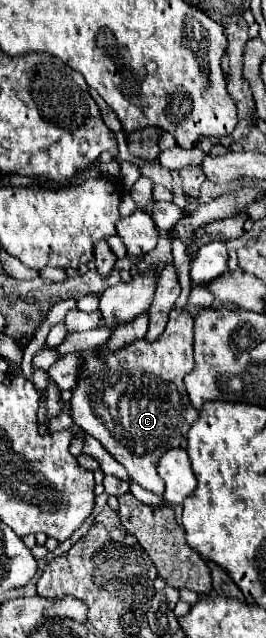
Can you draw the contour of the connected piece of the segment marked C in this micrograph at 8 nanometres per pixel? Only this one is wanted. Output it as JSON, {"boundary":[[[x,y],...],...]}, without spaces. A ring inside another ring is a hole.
{"boundary":[[[173,308],[169,314],[169,324],[165,334],[149,344],[145,340],[133,342],[131,346],[117,350],[115,354],[103,354],[103,358],[93,358],[93,350],[83,352],[87,362],[83,366],[83,378],[79,378],[73,390],[71,408],[73,422],[79,424],[89,436],[97,438],[111,456],[115,456],[129,472],[129,476],[145,490],[163,496],[163,480],[157,474],[157,462],[169,448],[177,448],[189,426],[195,422],[199,412],[191,406],[187,390],[183,386],[185,374],[193,370],[193,318],[185,310]]]}

